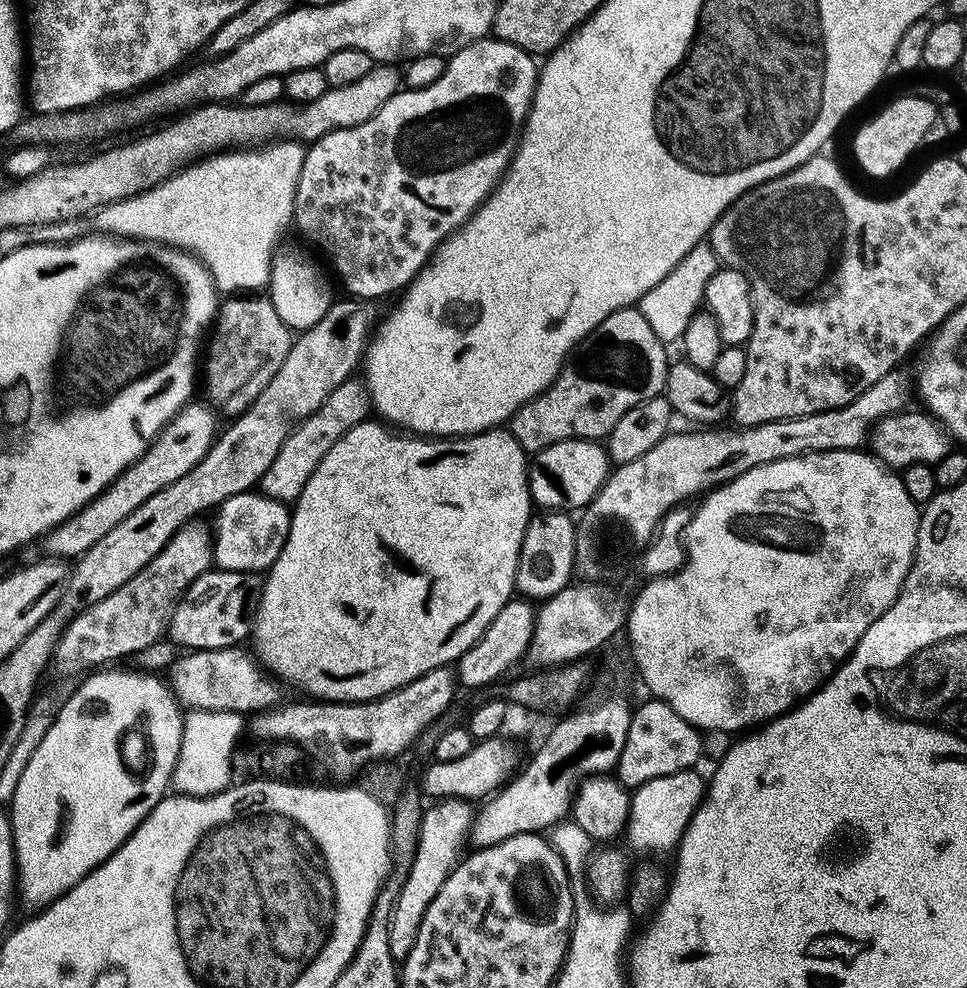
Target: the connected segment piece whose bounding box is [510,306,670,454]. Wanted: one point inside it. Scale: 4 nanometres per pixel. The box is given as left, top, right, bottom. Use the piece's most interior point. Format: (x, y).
(627, 363)

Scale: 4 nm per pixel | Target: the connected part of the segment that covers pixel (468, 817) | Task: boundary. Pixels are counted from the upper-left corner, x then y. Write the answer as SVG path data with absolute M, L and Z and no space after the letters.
M445 797L431 804L425 809L423 821L420 823L416 853L408 865L407 872L409 872L406 878L401 881L399 897L396 899L388 929L388 939L393 943L391 956L400 962L409 956L413 948L407 940L417 940L417 932L421 924L417 916L424 916L421 908L428 908L424 901L432 901L437 896L449 873L459 863L463 855L464 842L467 843L474 819L473 805L462 798Z

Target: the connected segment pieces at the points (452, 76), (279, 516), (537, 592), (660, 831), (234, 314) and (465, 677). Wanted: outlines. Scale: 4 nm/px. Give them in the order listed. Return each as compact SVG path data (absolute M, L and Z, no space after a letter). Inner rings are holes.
M495 38L474 40L470 44L457 47L452 54L448 65L445 68L443 65L442 71L431 84L425 88L408 88L395 92L381 106L378 114L374 114L369 120L353 128L339 128L326 134L313 141L304 153L302 174L298 178L296 187L294 228L297 228L310 243L317 244L328 255L328 260L332 263L337 278L344 283L344 288L348 291L345 293L349 297L363 298L365 301L372 302L375 296L388 296L396 291L399 293L407 286L429 259L430 253L435 251L441 239L459 228L461 223L476 211L485 195L492 191L515 149L516 141L524 127L524 117L528 115L528 107L532 105L532 89L536 87L538 75L537 61L518 46L509 44L507 40Z
M253 490L231 496L219 505L218 564L225 572L260 574L272 567L282 554L290 530L290 512L279 500Z
M548 510L528 521L516 571L515 591L521 597L543 602L558 594L573 579L576 562L576 526L564 510ZM533 596L533 597L532 597ZM536 599L536 600L535 600Z
M685 770L666 774L646 782L641 788L631 793L632 815L629 817L627 839L632 839L640 848L658 846L668 848L679 845L688 829L692 813L700 806L706 795L706 780L696 773L696 770Z
M236 294L225 299L228 301L225 304L223 301L216 309L210 328L212 337L206 340L202 388L204 384L207 403L221 413L224 411L228 418L239 416L256 401L258 394L266 390L270 378L278 374L282 362L286 362L286 354L292 349L293 329L278 318L278 310L274 310L271 299L260 295L264 294Z
M513 598L504 604L502 610L498 610L494 622L490 622L488 629L480 635L479 642L470 646L470 650L462 653L460 659L456 661L454 671L458 677L459 687L471 690L486 687L488 683L500 678L504 671L517 665L531 641L536 614L537 609L524 598Z

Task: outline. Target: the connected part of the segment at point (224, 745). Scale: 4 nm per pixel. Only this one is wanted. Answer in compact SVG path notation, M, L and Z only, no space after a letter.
M192 710L184 716L182 742L178 750L176 765L172 771L171 787L179 795L193 798L219 797L233 783L232 751L236 738L246 728L241 713L222 710Z

